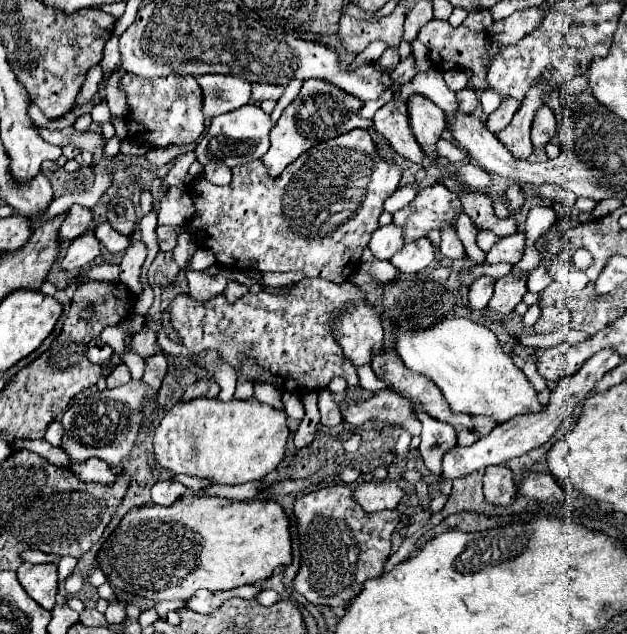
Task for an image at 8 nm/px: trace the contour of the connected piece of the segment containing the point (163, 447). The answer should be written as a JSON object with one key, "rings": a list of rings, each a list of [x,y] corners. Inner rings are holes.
{"rings":[[[201,396],[187,402],[179,400],[163,416],[155,430],[153,448],[157,462],[175,474],[211,478],[213,484],[245,484],[261,480],[279,466],[287,438],[285,410],[275,410],[255,398],[223,402]]]}

